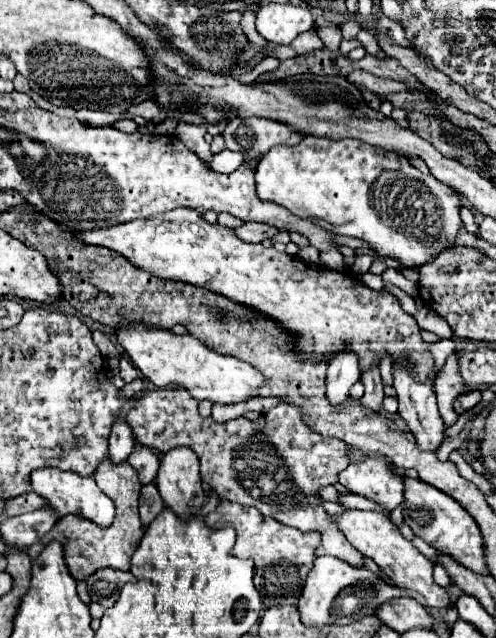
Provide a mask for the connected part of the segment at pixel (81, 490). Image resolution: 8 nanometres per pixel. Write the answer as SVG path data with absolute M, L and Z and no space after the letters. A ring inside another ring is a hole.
M41 468L31 474L31 486L33 492L43 496L47 500L47 508L53 508L57 514L57 520L61 520L67 514L81 516L85 520L97 522L97 526L111 526L115 518L115 506L113 502L99 490L95 480L91 476L79 476L75 472L63 472L59 468Z

